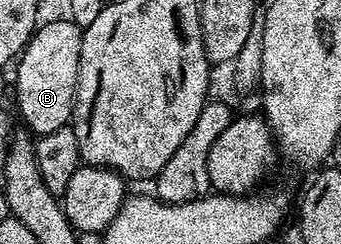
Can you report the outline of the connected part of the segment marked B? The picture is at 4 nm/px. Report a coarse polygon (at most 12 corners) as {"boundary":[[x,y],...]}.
{"boundary":[[42,22],[16,60],[34,136],[70,126],[82,28]]}

